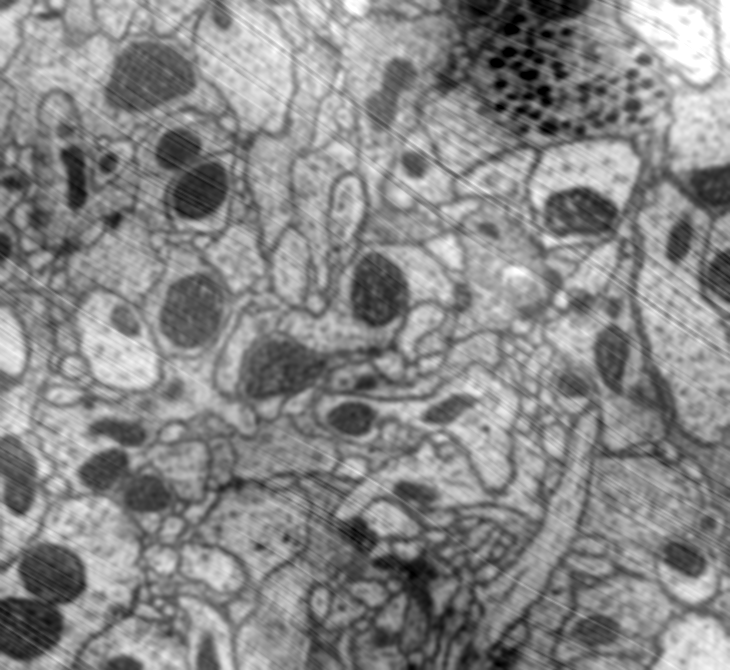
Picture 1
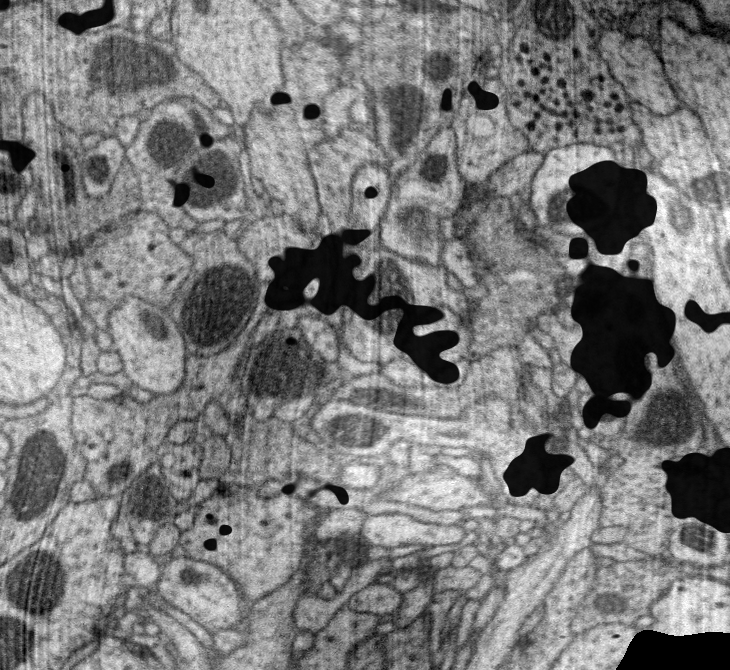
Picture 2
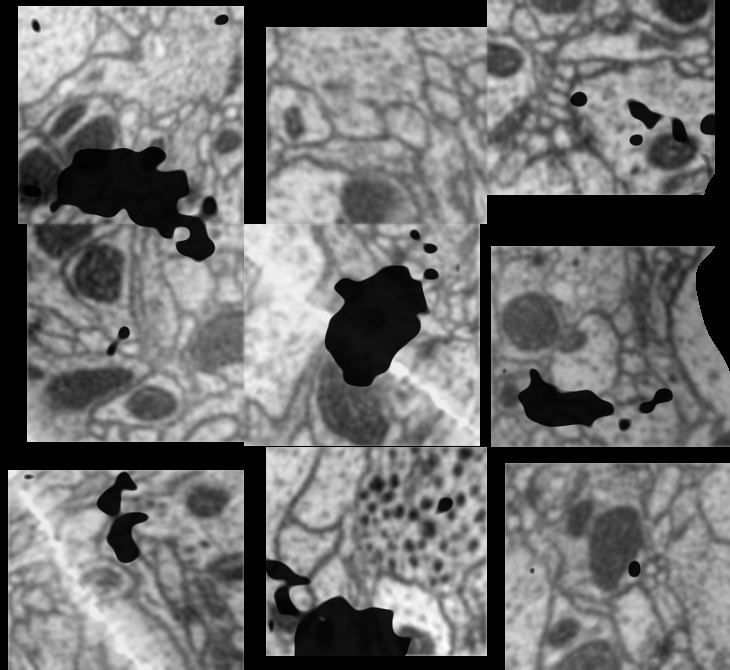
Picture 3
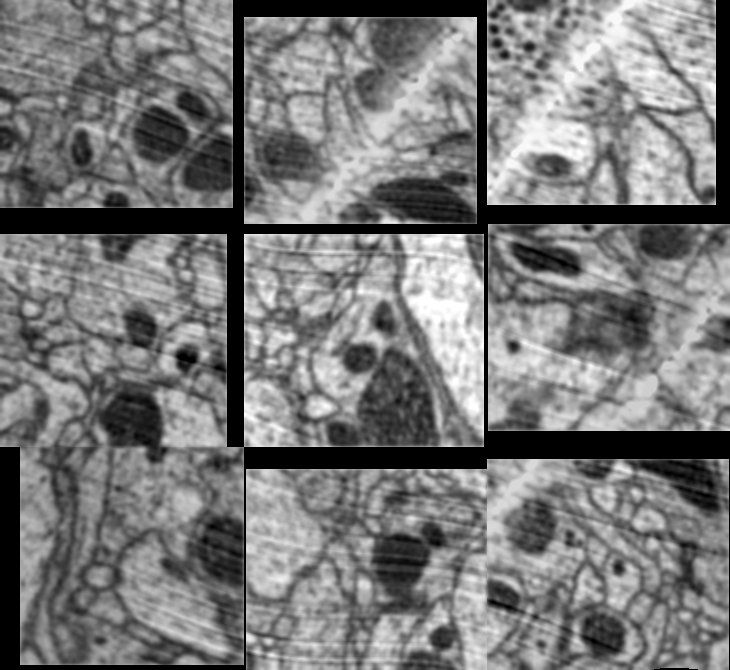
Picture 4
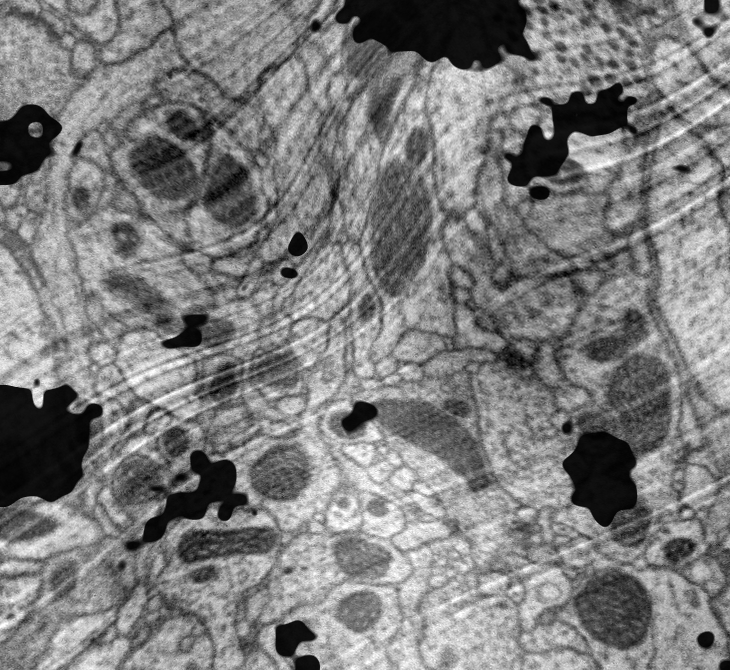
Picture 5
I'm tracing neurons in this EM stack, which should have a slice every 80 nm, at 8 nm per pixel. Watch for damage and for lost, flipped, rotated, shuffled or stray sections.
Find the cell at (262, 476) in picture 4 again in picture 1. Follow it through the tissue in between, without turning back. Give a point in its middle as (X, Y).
(249, 59)

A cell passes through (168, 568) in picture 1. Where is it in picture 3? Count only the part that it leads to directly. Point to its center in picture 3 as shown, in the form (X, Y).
(641, 43)

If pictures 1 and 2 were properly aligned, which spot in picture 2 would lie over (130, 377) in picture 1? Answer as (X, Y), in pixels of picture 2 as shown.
(154, 373)

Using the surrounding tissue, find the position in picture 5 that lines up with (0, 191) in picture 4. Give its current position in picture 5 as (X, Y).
(1, 221)

